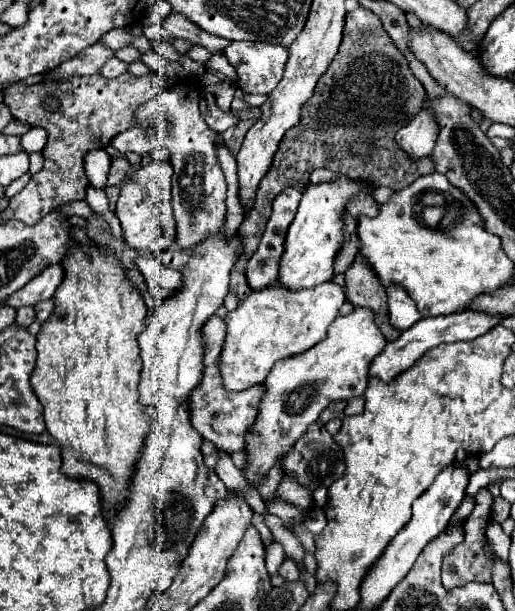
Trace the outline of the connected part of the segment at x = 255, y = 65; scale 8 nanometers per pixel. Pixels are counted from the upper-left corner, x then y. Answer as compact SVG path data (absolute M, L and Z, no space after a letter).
M232 42L226 48L226 58L234 64L240 80L246 80L248 94L270 94L284 74L288 50L274 44Z

